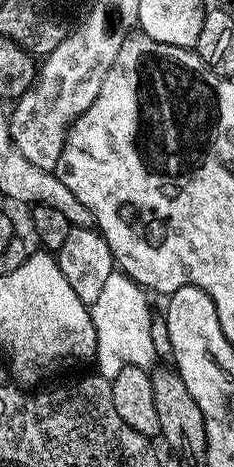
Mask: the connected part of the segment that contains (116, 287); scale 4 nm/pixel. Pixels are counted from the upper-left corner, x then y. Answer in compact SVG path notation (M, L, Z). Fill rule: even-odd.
M120 271L111 272L100 296L89 305L91 320L97 334L95 365L98 374L111 379L129 367L152 366L156 362L153 339L150 336L151 316L153 309L149 307L146 292L138 283L132 281Z

